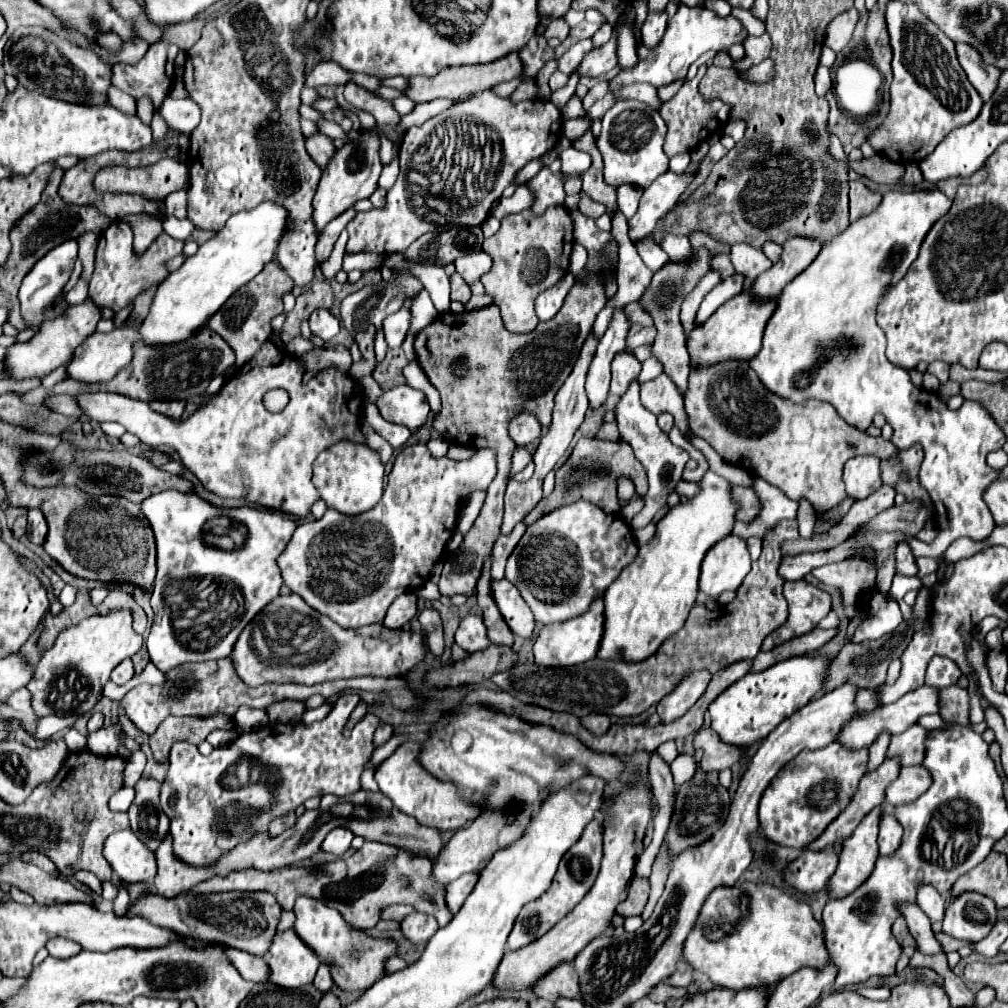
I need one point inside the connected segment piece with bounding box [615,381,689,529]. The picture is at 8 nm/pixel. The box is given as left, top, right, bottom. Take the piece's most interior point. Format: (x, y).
(664, 463)

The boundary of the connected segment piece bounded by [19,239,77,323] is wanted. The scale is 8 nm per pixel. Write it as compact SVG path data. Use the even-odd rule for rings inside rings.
M71 239L71 241L65 241L63 245L57 245L55 249L51 249L51 253L45 253L35 263L35 267L25 275L25 279L21 283L21 289L19 289L19 301L21 301L23 317L29 323L43 323L45 321L43 309L49 307L59 297L63 297L61 289L67 283L67 279L69 279L69 275L73 271L73 263L75 261L77 261L77 239Z

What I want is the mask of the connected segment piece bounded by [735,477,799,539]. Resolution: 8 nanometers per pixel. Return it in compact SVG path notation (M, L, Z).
M760 477L752 478L752 488L763 503L763 509L751 525L745 525L741 521L735 523L735 533L743 539L751 537L751 535L763 537L763 533L767 533L767 529L771 529L775 523L779 523L779 519L795 519L797 509L799 509L797 501L791 501L785 493L781 493L779 489L773 489L771 485L767 485L767 481Z

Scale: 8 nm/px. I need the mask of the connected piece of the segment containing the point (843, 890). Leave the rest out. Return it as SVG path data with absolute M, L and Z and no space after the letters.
M883 805L875 807L853 831L853 835L843 841L841 861L837 865L835 875L827 883L827 893L831 897L839 899L847 893L853 893L871 875L871 869L875 867L875 861L879 857L877 833L883 813Z

